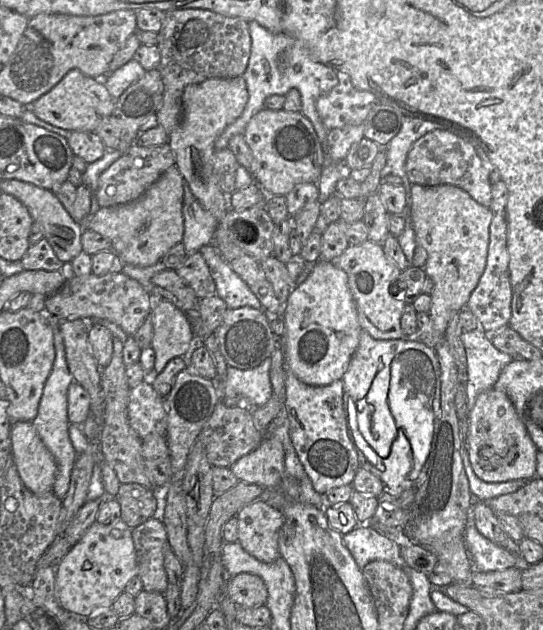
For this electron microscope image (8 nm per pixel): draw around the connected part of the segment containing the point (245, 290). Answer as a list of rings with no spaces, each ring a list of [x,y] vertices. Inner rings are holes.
[[[213,244],[204,245],[199,252],[204,257],[216,285],[216,294],[228,308],[252,307],[264,310],[247,283],[229,266]]]

